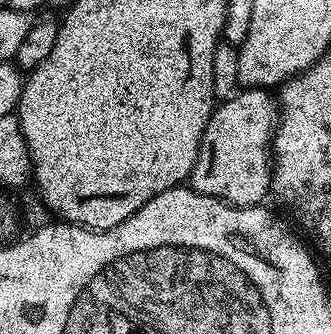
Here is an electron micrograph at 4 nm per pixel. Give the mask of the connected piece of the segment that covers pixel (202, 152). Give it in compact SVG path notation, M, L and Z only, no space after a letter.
M243 88L232 98L220 101L211 112L211 119L201 136L197 160L191 169L190 189L220 198L228 206L258 206L268 197L271 189L269 145L273 140L273 98L263 88Z

